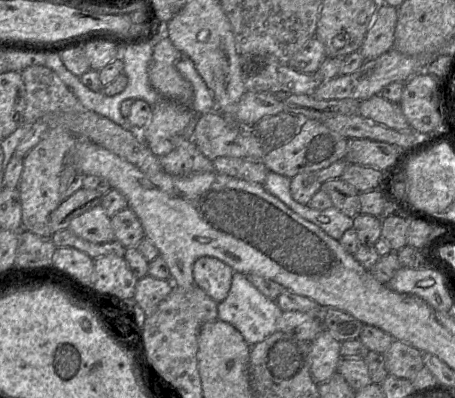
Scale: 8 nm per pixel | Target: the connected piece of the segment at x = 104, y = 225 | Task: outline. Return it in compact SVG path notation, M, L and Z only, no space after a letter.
M97 205L73 218L68 229L76 236L93 243L115 241L109 217L101 205Z

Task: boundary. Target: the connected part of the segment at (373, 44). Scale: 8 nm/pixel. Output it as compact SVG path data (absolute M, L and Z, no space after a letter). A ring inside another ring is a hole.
M381 4L369 27L359 52L366 60L377 58L393 47L398 9Z

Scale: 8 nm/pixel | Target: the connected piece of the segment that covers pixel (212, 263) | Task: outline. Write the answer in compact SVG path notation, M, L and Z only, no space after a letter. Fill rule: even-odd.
M200 257L193 264L194 283L216 303L226 299L234 270L214 257Z

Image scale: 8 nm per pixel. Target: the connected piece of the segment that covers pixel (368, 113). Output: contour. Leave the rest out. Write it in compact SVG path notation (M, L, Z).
M379 94L362 100L358 114L398 131L410 129L399 103L392 103Z

